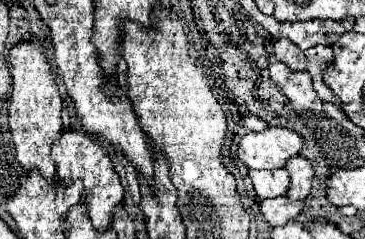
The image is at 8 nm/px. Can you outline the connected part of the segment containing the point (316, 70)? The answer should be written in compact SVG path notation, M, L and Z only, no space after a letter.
M280 38L274 44L274 56L276 56L276 60L284 62L290 70L310 72L318 98L322 102L332 102L332 104L340 106L340 100L328 90L328 86L322 80L324 66L328 66L328 62L332 62L332 50L328 46L314 46L310 50L300 50L294 42Z

